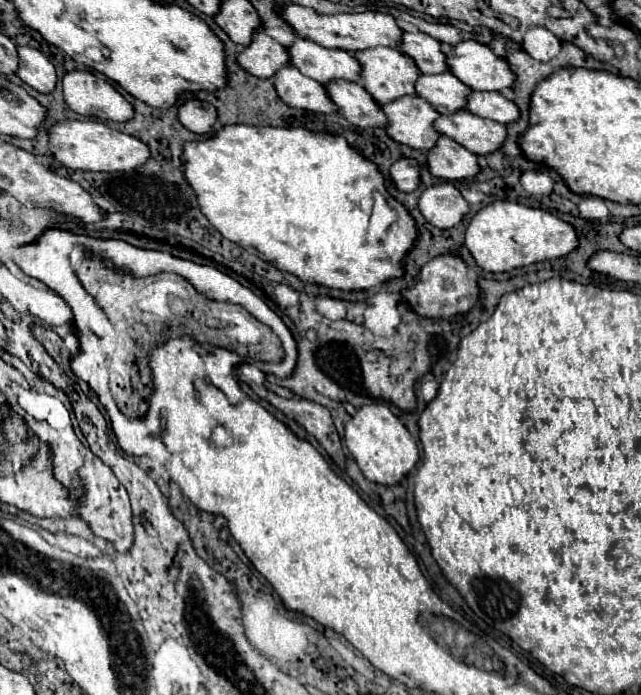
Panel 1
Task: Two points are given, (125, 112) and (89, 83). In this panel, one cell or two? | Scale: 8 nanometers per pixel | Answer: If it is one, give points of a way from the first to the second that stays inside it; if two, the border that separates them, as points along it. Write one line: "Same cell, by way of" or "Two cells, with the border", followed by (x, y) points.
Same cell, by way of (108, 100)

